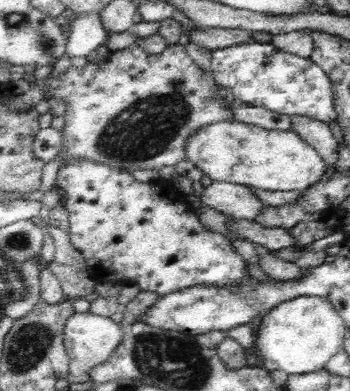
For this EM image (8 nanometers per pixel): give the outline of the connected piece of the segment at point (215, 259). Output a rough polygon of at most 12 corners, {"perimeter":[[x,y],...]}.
{"perimeter":[[70,163],[55,186],[96,283],[249,280],[172,178]]}

